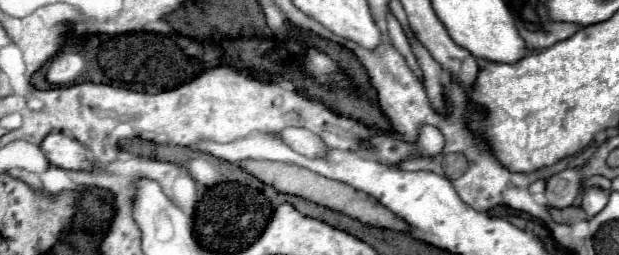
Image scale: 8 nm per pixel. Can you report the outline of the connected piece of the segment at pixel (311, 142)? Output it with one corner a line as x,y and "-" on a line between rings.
284,128
280,132
280,136
292,150
296,150
308,158
322,158
322,154
326,154
326,150
328,150
326,144
322,142
322,138
318,138
314,132
304,130
304,128

